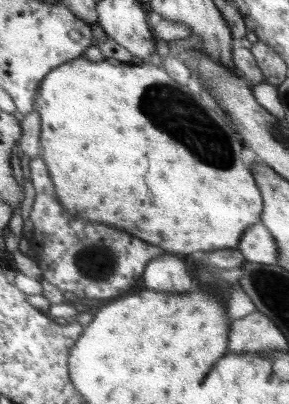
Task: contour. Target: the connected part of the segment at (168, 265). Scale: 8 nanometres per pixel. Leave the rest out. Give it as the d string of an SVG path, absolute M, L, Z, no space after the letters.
M170 254L150 262L150 266L146 266L144 274L146 274L146 278L141 278L140 282L146 289L182 294L182 292L188 292L188 288L192 288L184 262Z

